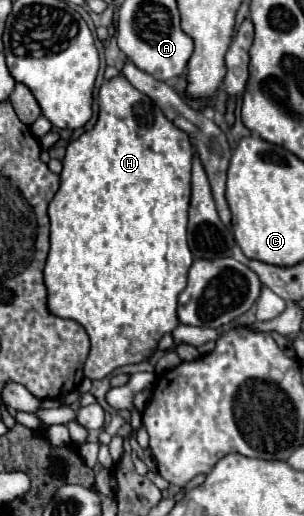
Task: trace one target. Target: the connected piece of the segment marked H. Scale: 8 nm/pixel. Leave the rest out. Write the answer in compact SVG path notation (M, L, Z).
M116 76L112 80L106 80L98 94L98 106L100 106L100 118L92 130L86 130L80 138L70 140L66 146L64 156L64 170L60 180L60 190L52 198L48 206L50 216L50 252L44 268L44 284L48 290L48 310L50 314L58 318L70 318L76 320L80 326L84 326L86 334L90 336L90 354L84 364L84 376L90 380L104 378L110 372L114 372L120 366L144 362L154 354L154 348L162 334L172 332L178 326L176 318L176 302L178 294L186 288L186 276L192 266L192 254L186 242L186 224L188 224L188 204L190 204L190 168L192 168L192 156L194 148L190 144L190 138L186 132L176 128L162 110L142 92L138 92L124 76Z

